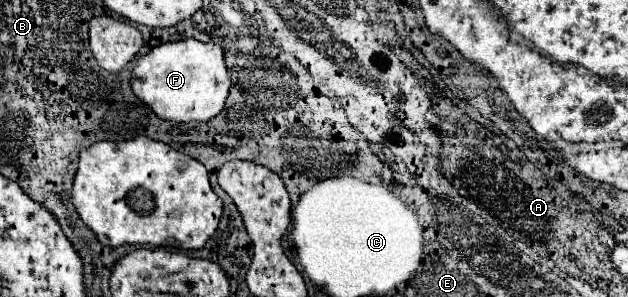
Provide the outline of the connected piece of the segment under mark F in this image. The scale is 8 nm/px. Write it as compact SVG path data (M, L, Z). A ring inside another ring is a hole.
M178 40L152 48L136 62L132 70L132 90L160 118L174 122L208 122L224 110L230 94L230 74L224 62L224 50L212 42Z

